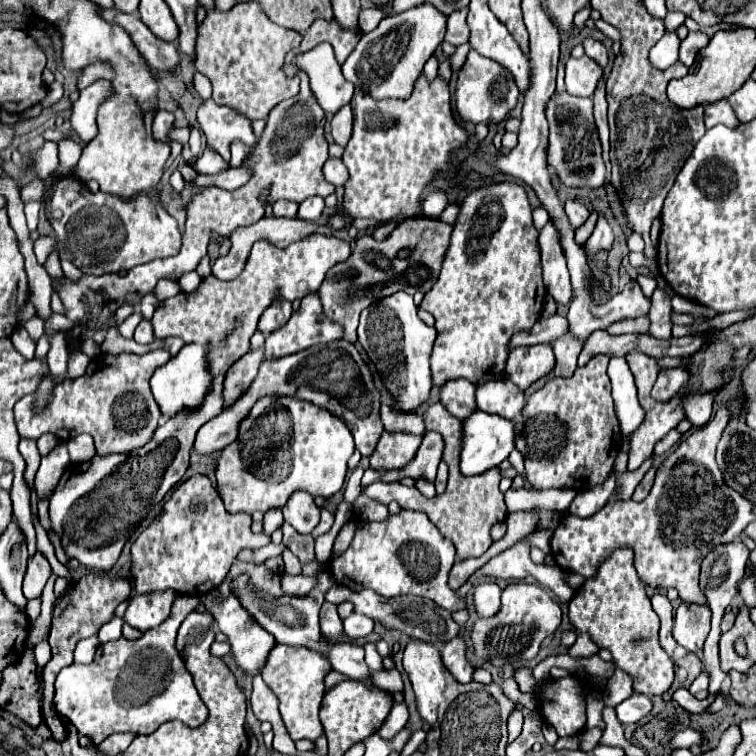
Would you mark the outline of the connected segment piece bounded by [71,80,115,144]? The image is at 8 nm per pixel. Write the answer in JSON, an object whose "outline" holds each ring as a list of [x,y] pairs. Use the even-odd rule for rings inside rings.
{"outline":[[[97,80],[91,86],[83,88],[79,94],[79,100],[73,104],[71,126],[85,144],[97,136],[97,120],[95,120],[97,108],[115,94],[111,86],[113,84],[109,80]]]}

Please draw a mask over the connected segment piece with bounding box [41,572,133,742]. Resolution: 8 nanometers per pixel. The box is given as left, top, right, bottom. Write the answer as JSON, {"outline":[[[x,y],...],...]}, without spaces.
{"outline":[[[89,572],[79,582],[69,586],[67,592],[61,598],[57,598],[55,612],[53,612],[51,634],[49,634],[49,646],[51,646],[53,656],[47,662],[47,666],[43,668],[41,708],[43,708],[43,722],[49,726],[49,730],[53,732],[53,738],[59,740],[59,742],[63,742],[67,738],[67,728],[65,728],[63,720],[57,716],[57,712],[53,710],[53,682],[55,682],[55,676],[59,674],[61,668],[73,664],[73,650],[75,650],[79,640],[95,636],[103,624],[113,620],[115,608],[131,596],[131,590],[133,590],[133,586],[131,586],[129,578]]]}

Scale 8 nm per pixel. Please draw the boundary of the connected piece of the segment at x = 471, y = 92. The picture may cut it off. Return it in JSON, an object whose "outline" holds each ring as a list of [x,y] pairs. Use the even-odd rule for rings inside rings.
{"outline":[[[471,50],[467,56],[467,62],[463,64],[459,78],[457,78],[457,112],[465,122],[503,122],[509,112],[515,108],[519,98],[519,88],[515,86],[515,80],[511,78],[511,72],[503,66],[499,66],[495,60],[483,58],[479,52]]]}

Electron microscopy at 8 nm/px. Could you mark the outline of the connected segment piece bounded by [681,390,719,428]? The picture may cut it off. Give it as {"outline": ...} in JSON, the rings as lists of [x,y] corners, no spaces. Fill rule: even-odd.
{"outline":[[[715,390],[711,394],[703,394],[703,396],[699,396],[699,394],[697,396],[687,396],[687,394],[681,396],[683,408],[687,412],[687,420],[691,420],[695,428],[701,428],[701,426],[705,426],[709,422],[711,406],[713,406],[713,400],[715,400],[717,392],[719,390]]]}

